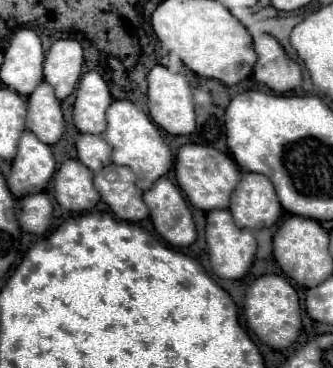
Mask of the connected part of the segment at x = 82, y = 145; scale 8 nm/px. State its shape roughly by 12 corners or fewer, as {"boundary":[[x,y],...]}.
{"boundary":[[80,135],[78,159],[94,173],[112,163],[100,135]]}

